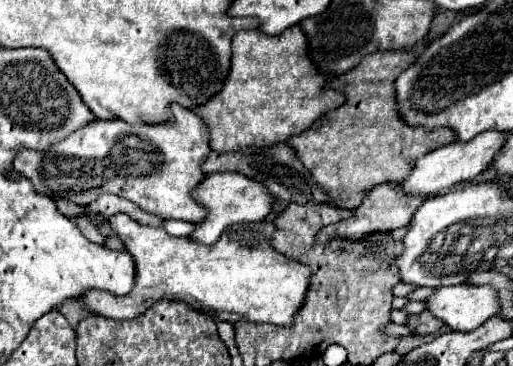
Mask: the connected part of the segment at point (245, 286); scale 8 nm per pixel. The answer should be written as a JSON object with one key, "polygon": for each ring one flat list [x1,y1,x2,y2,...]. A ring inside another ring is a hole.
{"polygon":[[126,214,110,216,110,228,122,240,126,252,130,252,134,256,136,278,134,278,134,288,126,296,114,296,110,292,92,288,92,290,86,290,78,298,78,302,82,304,84,310,90,310,100,316,108,316,114,320,126,320,126,318,140,316,150,304,154,304,158,300,184,300,184,302,192,304,196,310,212,312,220,320,226,320,226,322,250,320,250,322,272,322,272,324,282,326,282,324,292,324,294,314,300,308,302,296,306,294,306,288,308,288,310,270,306,270,298,262,284,260,282,254,278,254,274,248,270,248,268,238,274,232,272,222,256,222,256,240,252,240,254,244,252,242,246,244,250,232,246,230,246,226,238,224,234,228,228,228,220,236,218,244,214,244,214,248,202,248,202,244,190,244,190,240,170,236,160,228,136,224]]}

